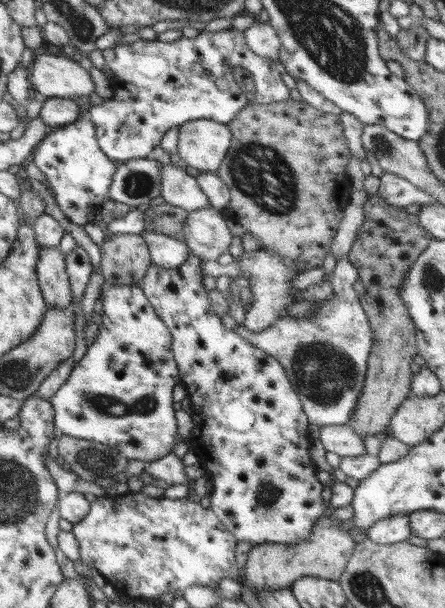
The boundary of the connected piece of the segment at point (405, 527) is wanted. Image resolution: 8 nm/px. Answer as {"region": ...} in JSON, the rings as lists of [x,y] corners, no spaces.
{"region":[[[395,514],[379,519],[368,529],[367,537],[379,545],[391,545],[411,537],[409,516]]]}

